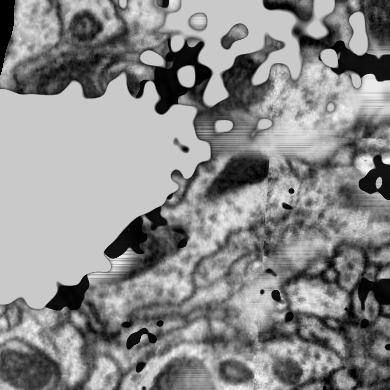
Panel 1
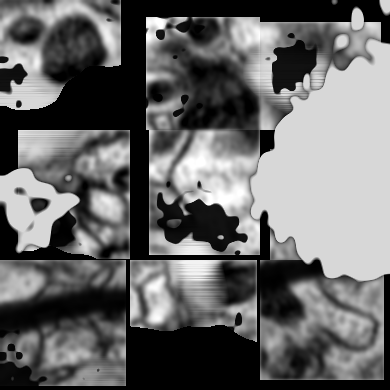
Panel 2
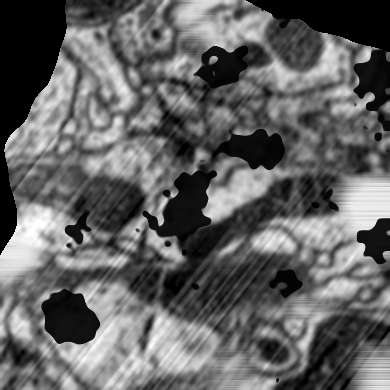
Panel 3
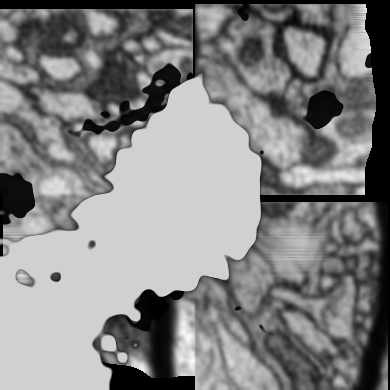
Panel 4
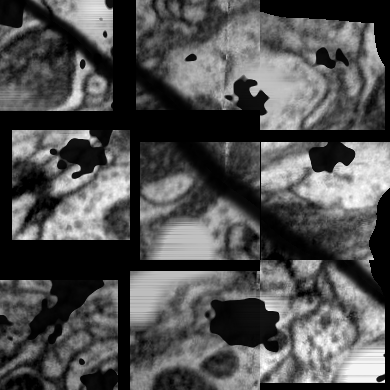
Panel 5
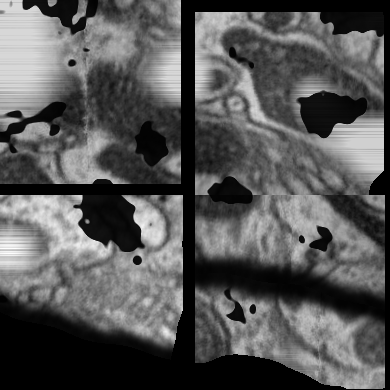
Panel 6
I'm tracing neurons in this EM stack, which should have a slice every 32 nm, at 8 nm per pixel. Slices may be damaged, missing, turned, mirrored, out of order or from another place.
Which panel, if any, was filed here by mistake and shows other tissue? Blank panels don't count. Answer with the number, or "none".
4

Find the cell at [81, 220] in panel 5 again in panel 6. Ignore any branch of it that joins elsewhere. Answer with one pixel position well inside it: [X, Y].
[33, 226]

